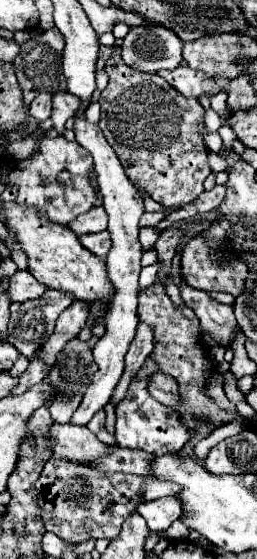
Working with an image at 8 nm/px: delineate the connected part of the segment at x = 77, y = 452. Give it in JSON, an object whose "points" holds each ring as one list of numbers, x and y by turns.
{"points":[[72,423,66,425,52,425,52,439,54,439,54,457,76,461,76,463,90,463,102,459,108,445,102,445,88,427,78,427]]}

